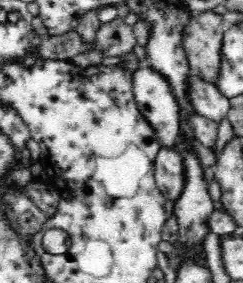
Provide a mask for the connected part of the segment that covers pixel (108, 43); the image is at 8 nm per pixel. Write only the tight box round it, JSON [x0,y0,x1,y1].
[94,17,136,56]

